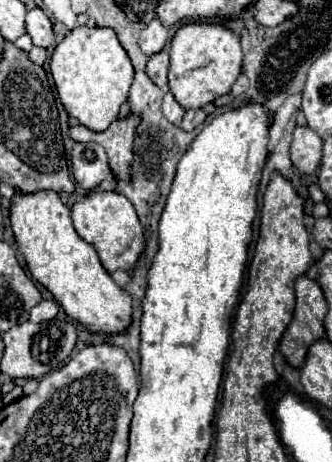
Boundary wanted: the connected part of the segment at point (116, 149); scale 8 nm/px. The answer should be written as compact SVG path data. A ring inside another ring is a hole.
M127 115L125 119L117 119L109 125L107 131L95 133L91 129L85 129L83 125L71 125L71 137L75 141L95 141L105 147L109 155L109 165L113 169L115 177L129 179L129 165L133 161L133 133L137 127L139 117Z

